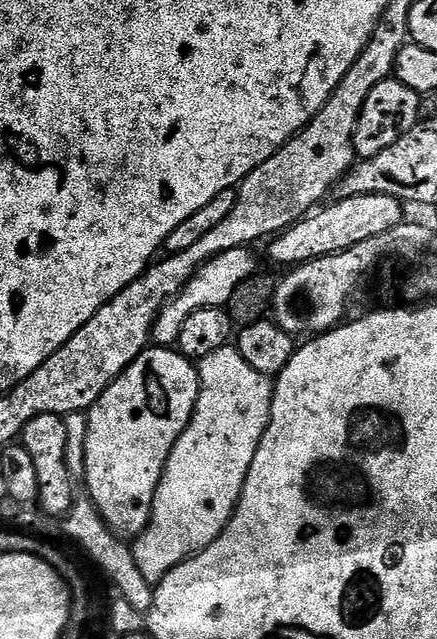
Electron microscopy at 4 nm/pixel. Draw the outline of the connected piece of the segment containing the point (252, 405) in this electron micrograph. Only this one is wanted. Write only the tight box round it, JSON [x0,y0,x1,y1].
[130,346,274,586]

